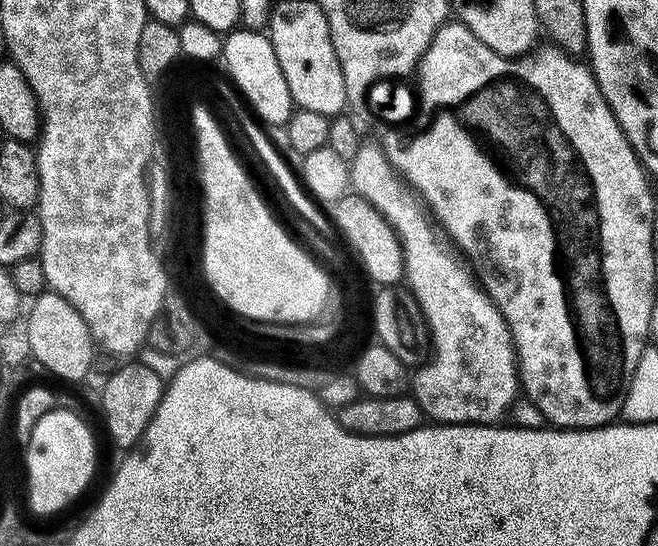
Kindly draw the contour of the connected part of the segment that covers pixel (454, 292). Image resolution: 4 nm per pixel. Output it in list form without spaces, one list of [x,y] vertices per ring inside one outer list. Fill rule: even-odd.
[[[368,142],[361,143],[358,154],[350,162],[350,188],[355,195],[366,198],[366,202],[370,202],[370,206],[377,208],[386,218],[386,222],[390,222],[390,226],[395,230],[397,238],[400,240],[400,245],[404,251],[404,280],[406,287],[411,292],[413,298],[418,302],[420,312],[424,316],[424,323],[428,325],[428,334],[430,337],[430,352],[431,355],[427,357],[415,369],[414,375],[410,380],[410,392],[415,396],[416,401],[420,404],[420,409],[424,411],[425,417],[429,421],[436,424],[486,424],[489,426],[496,426],[501,423],[500,420],[509,415],[512,411],[513,404],[516,403],[518,397],[521,395],[522,389],[520,387],[520,366],[516,359],[516,344],[512,340],[512,335],[508,329],[508,324],[504,321],[504,316],[498,310],[498,306],[489,298],[487,292],[484,291],[479,279],[474,275],[473,269],[468,268],[463,264],[465,261],[450,247],[449,241],[442,235],[441,229],[434,223],[433,217],[430,215],[427,207],[422,203],[419,196],[408,187],[407,183],[402,179],[399,172],[392,167],[392,163],[386,158],[383,147],[379,143],[368,144]]]

